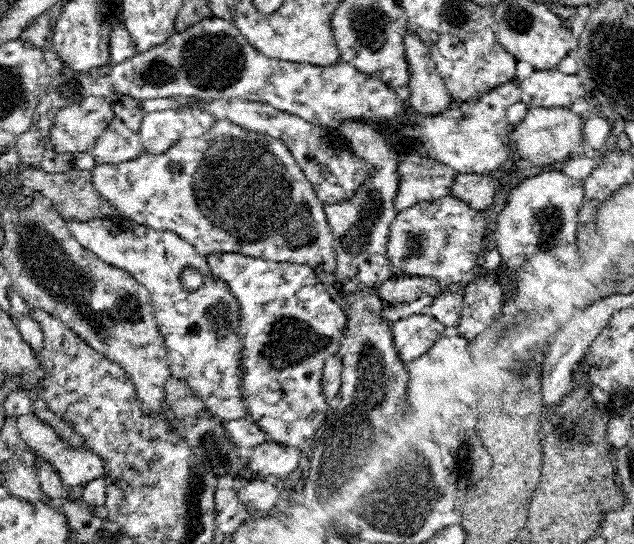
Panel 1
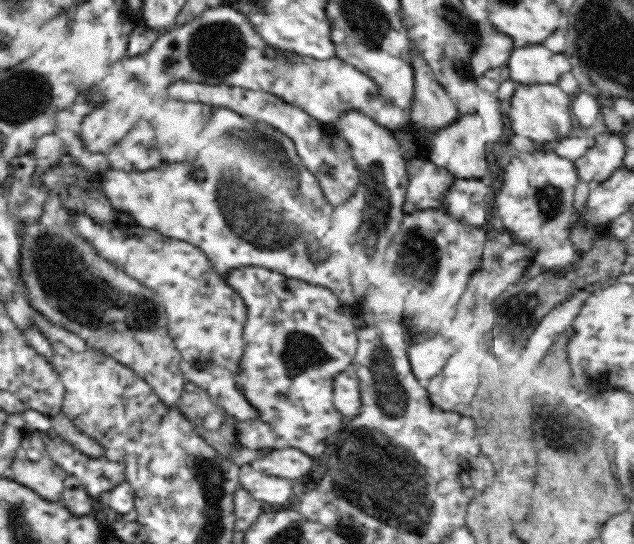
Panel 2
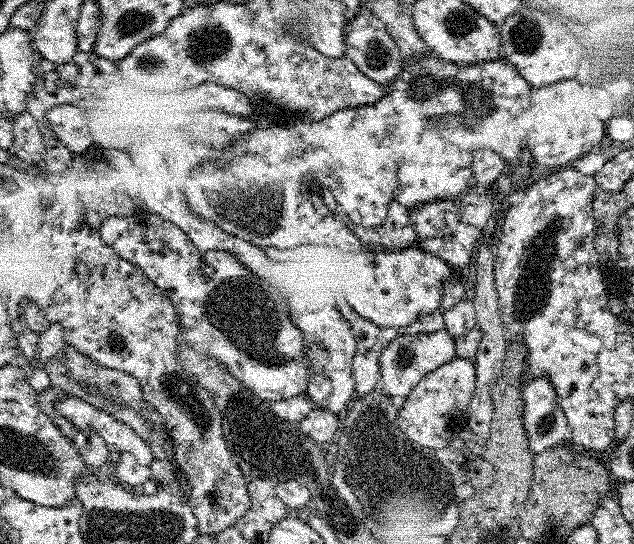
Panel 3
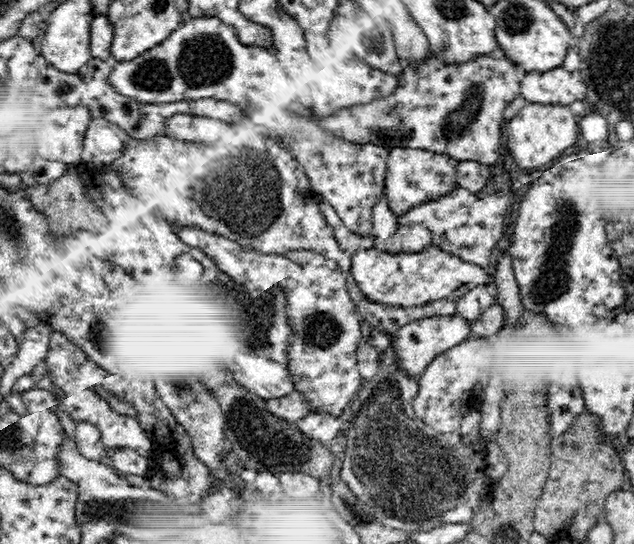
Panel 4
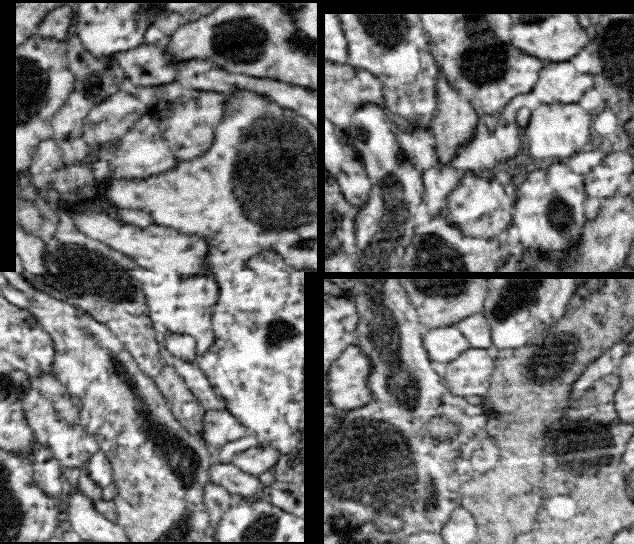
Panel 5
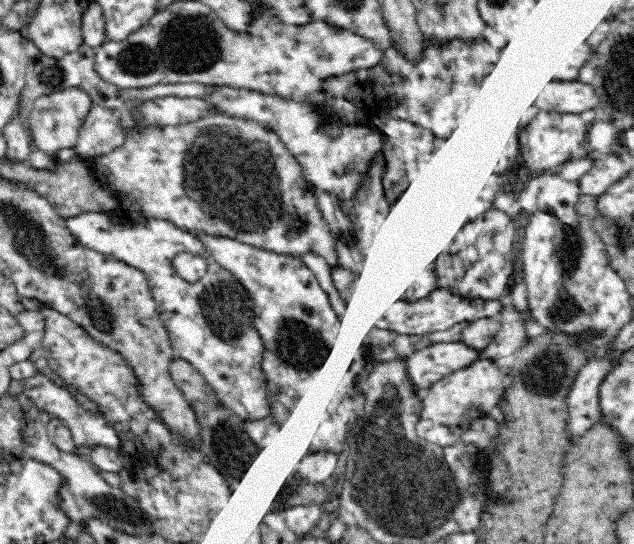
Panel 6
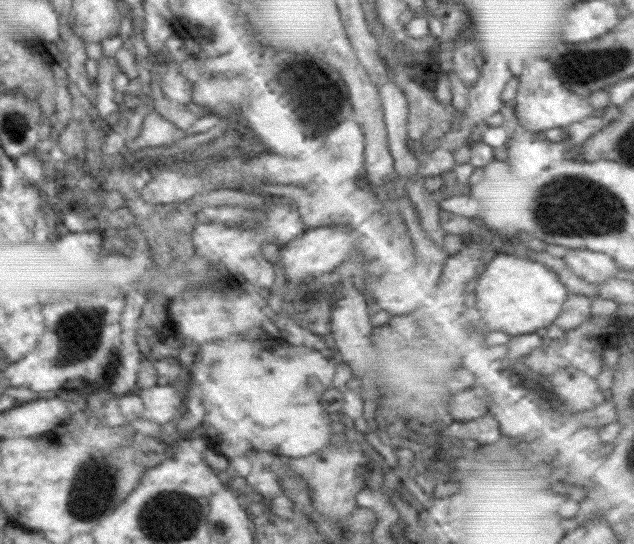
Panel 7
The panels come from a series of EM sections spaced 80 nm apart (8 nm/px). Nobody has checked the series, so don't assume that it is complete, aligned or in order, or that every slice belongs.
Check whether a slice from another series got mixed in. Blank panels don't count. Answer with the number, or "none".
7

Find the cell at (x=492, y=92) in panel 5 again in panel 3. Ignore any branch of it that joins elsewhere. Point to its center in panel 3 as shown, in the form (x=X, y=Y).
(x=456, y=35)

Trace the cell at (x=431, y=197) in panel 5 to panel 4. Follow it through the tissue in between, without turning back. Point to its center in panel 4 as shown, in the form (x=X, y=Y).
(x=413, y=177)

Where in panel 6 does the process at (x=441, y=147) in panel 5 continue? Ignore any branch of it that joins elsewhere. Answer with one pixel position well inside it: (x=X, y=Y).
(x=400, y=13)

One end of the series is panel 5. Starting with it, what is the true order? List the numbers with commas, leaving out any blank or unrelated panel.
5, 2, 1, 6, 4, 3

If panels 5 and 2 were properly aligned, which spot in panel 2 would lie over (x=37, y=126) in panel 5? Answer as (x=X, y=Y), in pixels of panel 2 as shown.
(x=39, y=125)

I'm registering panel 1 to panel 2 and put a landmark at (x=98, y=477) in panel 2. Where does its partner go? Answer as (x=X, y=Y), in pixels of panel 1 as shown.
(x=73, y=471)

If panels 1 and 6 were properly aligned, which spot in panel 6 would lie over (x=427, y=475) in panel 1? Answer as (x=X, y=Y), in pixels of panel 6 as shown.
(x=444, y=479)

